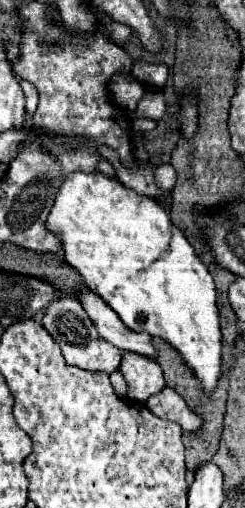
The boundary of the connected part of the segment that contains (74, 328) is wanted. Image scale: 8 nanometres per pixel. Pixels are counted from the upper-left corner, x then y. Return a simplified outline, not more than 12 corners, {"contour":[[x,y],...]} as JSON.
{"contour":[[74,297],[48,305],[42,327],[68,365],[118,371],[104,341]]}

